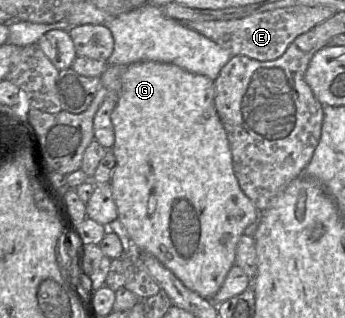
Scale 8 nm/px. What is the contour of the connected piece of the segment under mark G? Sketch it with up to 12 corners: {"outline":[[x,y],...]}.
{"outline":[[136,62],[110,185],[135,248],[212,299],[257,208],[214,81]]}

